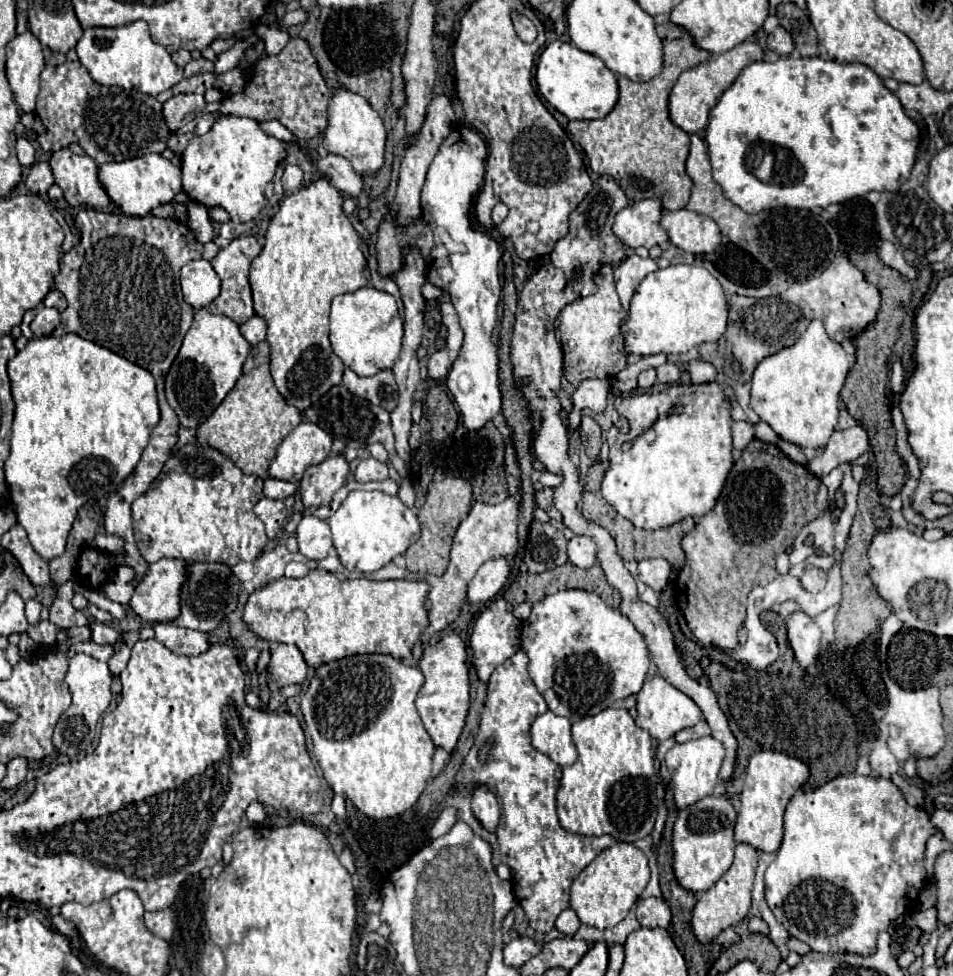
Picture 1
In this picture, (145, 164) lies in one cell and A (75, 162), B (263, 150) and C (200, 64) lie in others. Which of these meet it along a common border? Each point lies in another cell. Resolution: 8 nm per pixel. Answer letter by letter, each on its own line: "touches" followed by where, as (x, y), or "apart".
A: touches (101, 185)
B: touches (181, 177)
C: apart

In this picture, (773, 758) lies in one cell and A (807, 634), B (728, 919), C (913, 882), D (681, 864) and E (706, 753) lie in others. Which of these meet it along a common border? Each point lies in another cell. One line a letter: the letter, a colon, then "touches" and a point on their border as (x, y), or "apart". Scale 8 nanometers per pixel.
A: apart
B: touches (749, 845)
C: touches (783, 819)
D: touches (734, 825)
E: apart

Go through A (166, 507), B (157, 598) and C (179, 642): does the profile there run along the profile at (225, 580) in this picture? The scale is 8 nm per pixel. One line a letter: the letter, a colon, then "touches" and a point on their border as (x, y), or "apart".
A: touches (210, 561)
B: touches (181, 591)
C: touches (189, 628)

